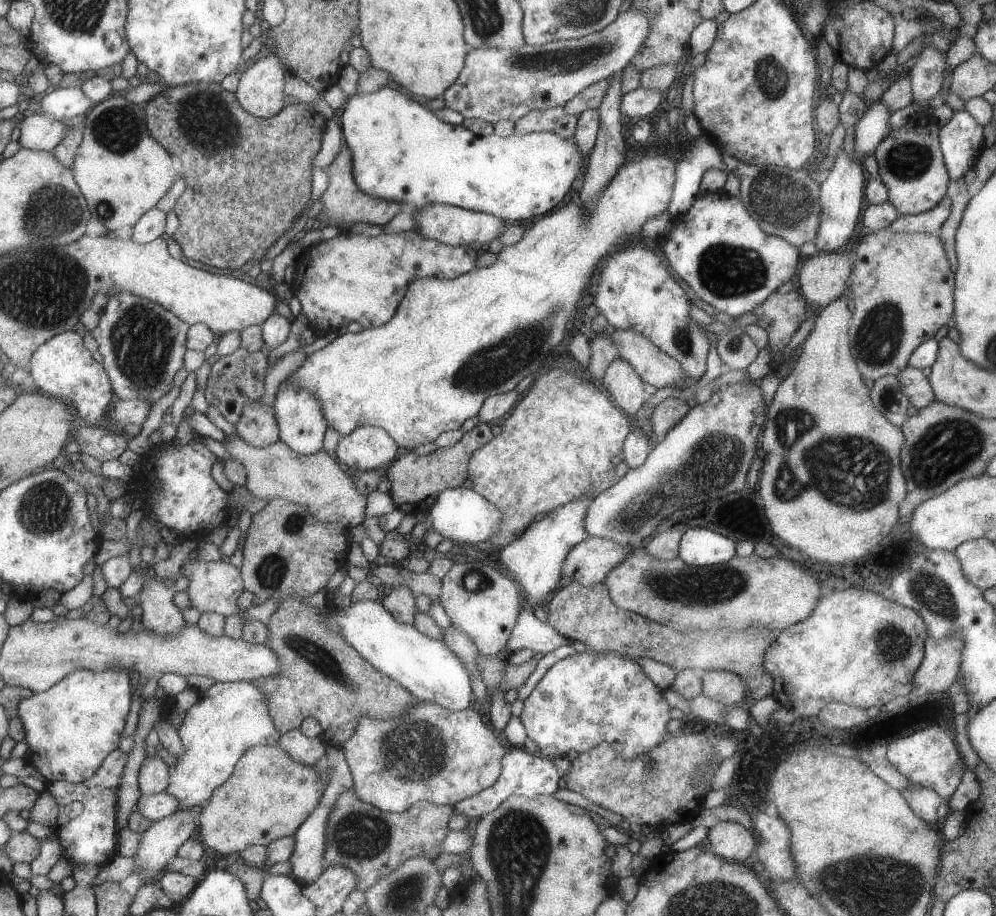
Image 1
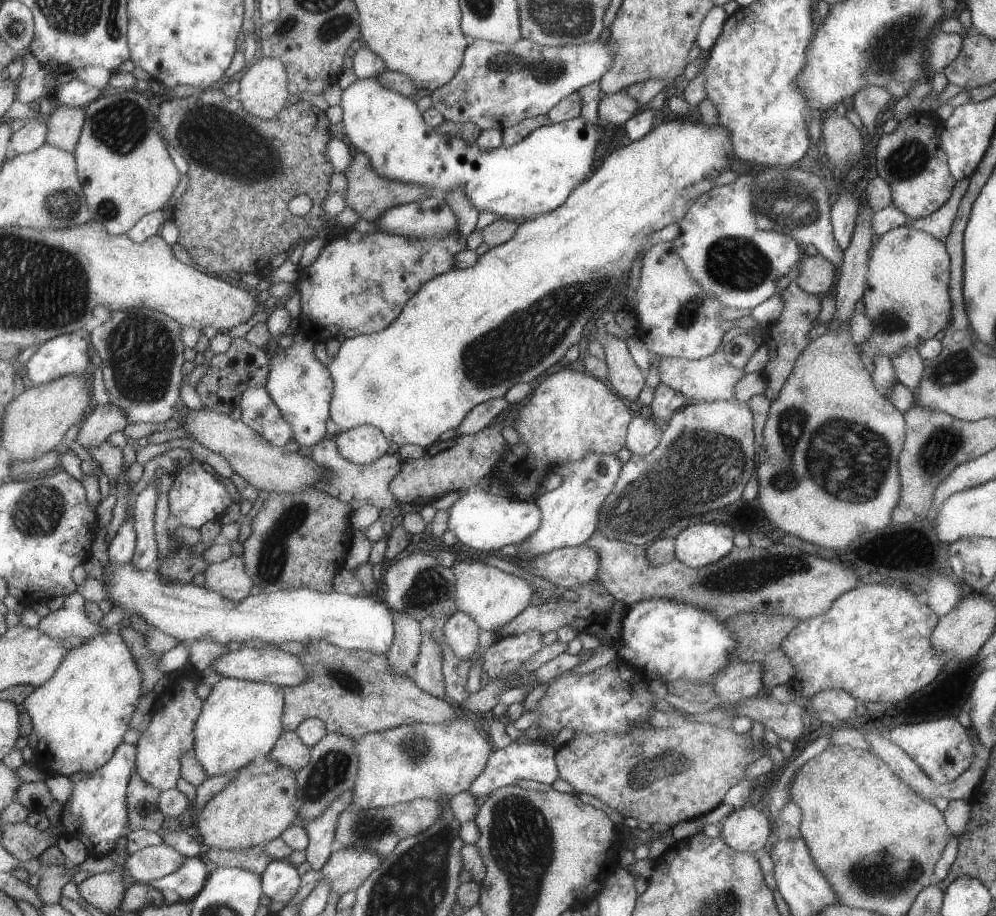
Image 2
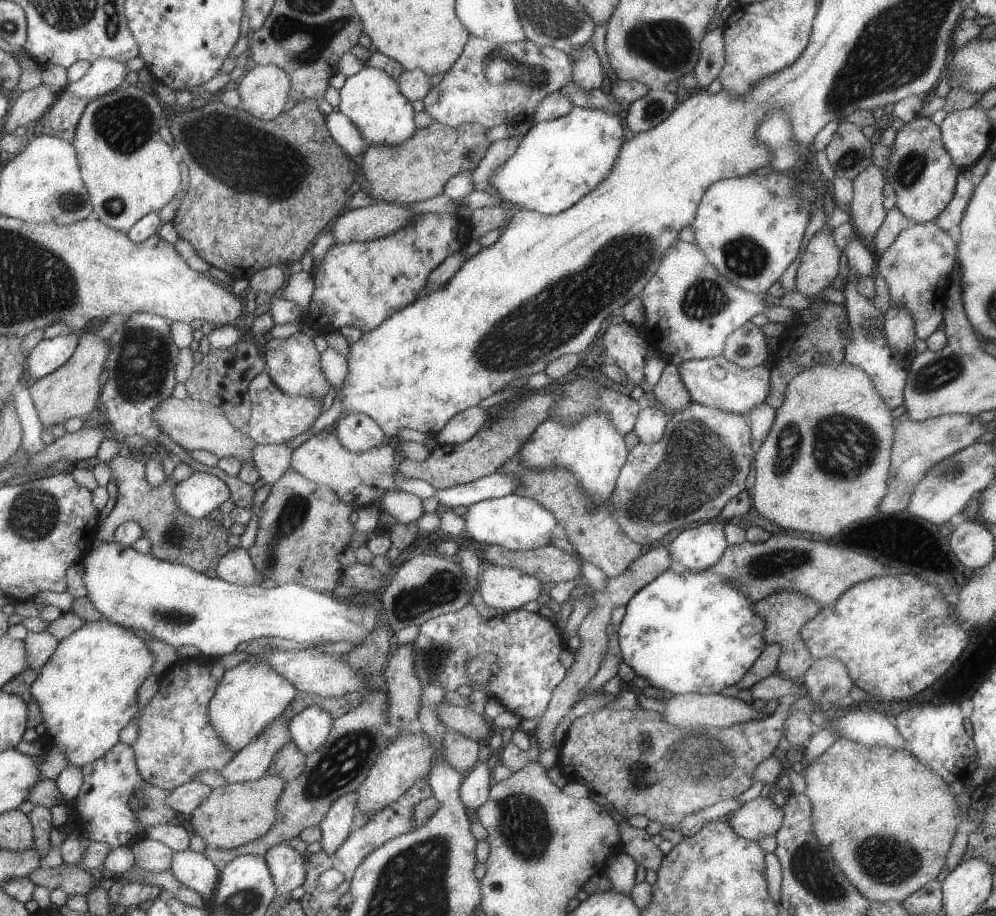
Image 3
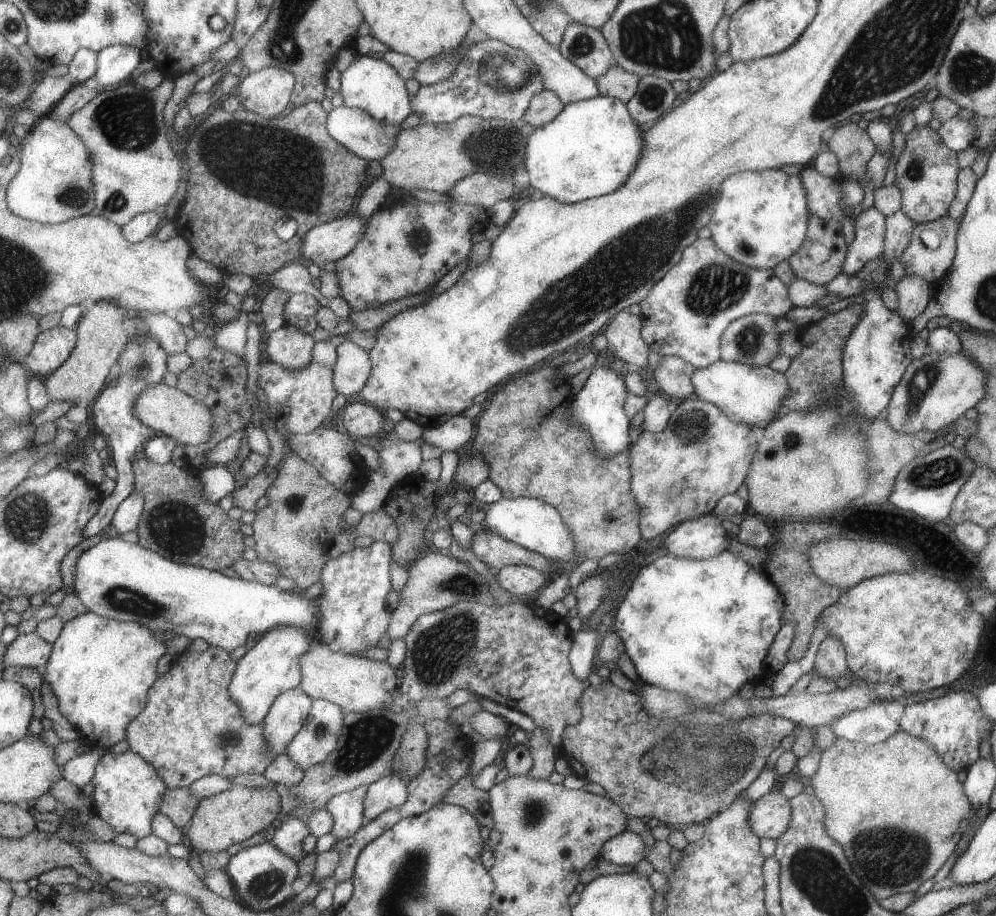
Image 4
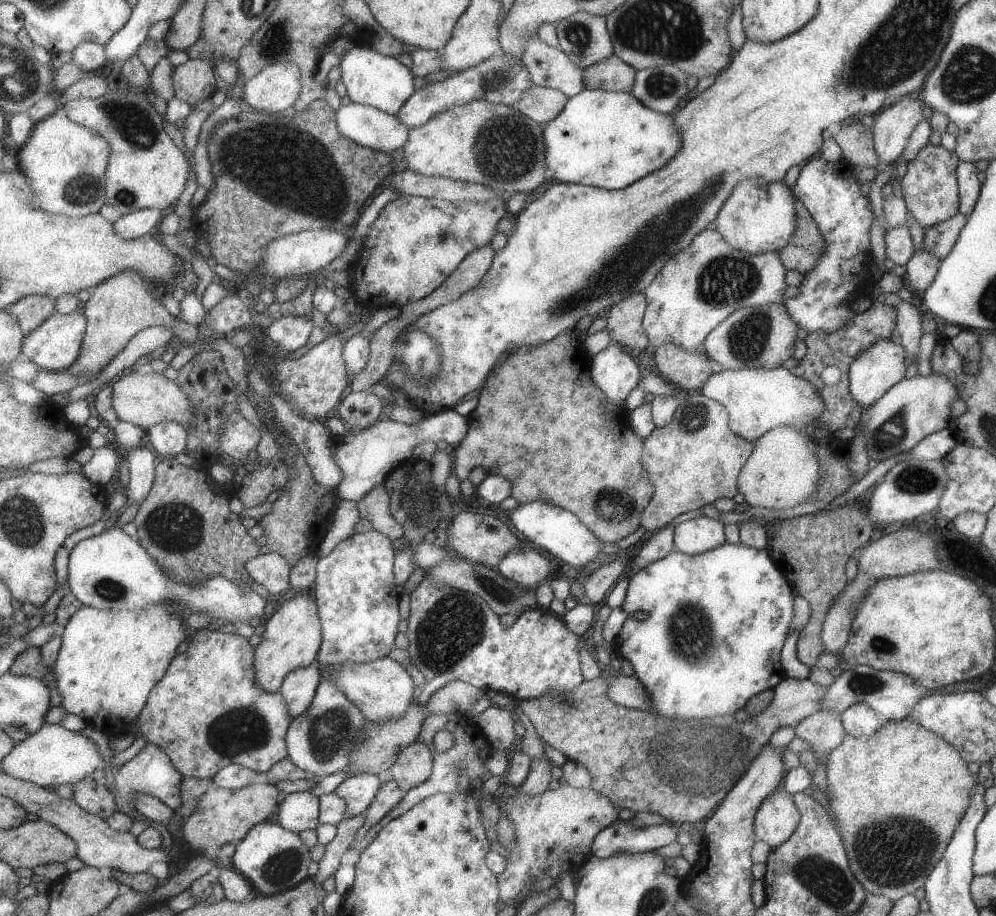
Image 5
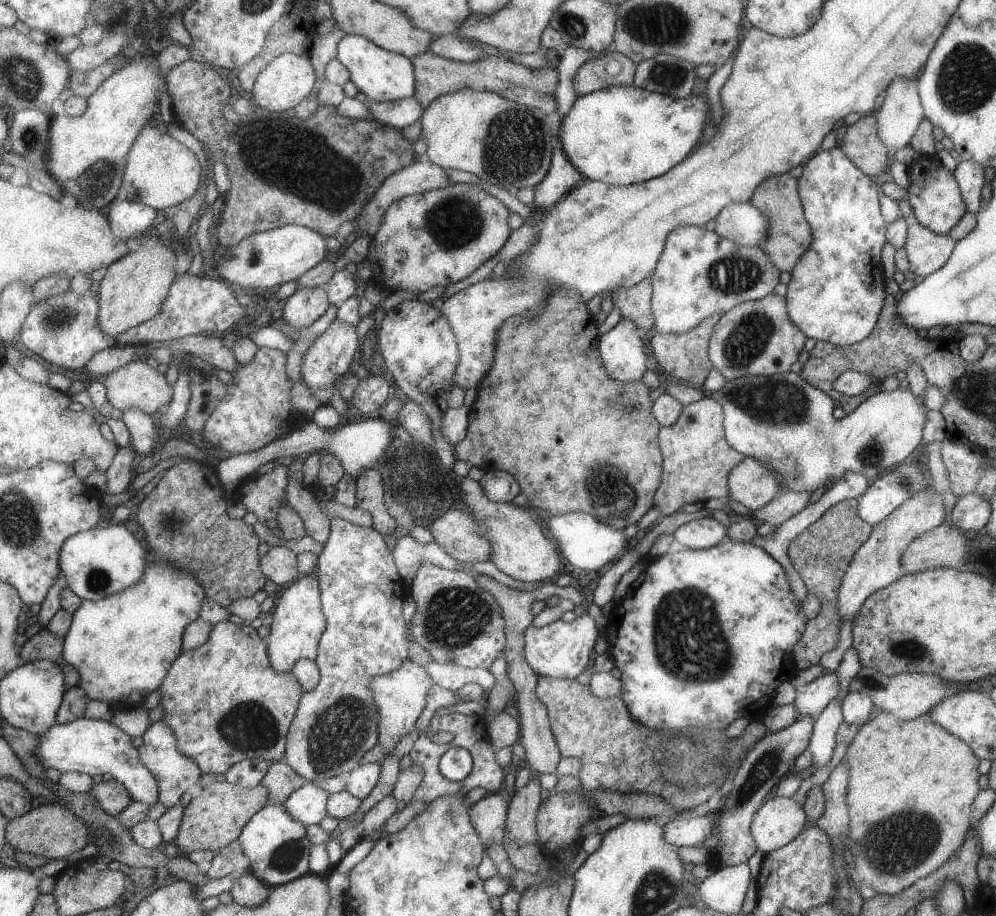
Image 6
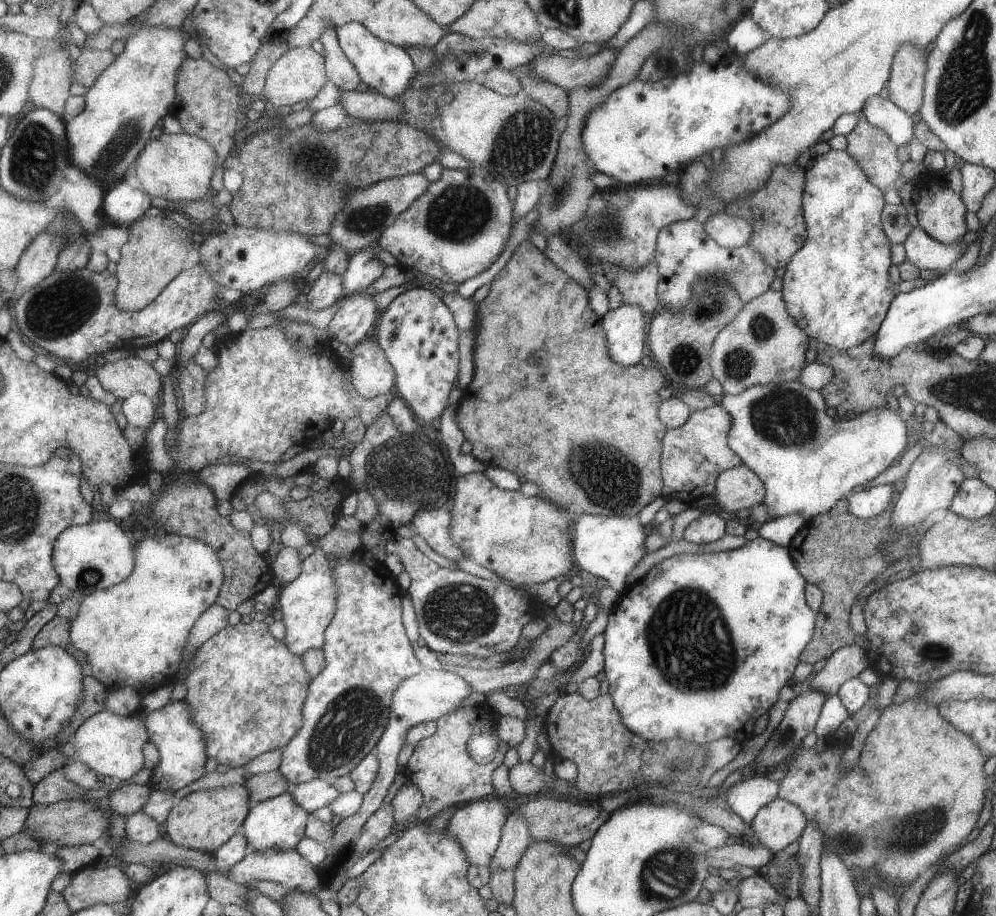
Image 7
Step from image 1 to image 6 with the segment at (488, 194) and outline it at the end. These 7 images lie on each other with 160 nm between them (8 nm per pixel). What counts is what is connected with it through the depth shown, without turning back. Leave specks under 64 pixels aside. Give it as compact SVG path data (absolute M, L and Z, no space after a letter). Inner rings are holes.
M348 34L339 41L338 57L351 73L351 82L369 100L394 101L416 93L416 66L408 56L377 46L365 35ZM609 85L592 93L577 96L563 118L559 118L557 138L567 160L585 179L601 181L613 186L640 183L662 175L688 156L689 150L701 136L709 114L709 103L699 97L696 89L683 98L648 91L633 85Z

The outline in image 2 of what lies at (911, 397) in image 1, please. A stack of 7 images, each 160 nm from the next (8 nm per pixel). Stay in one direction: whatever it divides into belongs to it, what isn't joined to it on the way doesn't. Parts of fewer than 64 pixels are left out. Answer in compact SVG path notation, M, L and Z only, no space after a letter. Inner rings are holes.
M907 347L906 350L895 353L890 362L894 370L894 378L913 394L924 370L922 358L916 347Z

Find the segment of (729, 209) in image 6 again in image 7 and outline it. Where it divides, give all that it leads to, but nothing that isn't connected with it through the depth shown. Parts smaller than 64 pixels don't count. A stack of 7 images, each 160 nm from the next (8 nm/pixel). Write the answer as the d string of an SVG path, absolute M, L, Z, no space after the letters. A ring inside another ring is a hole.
M724 211L711 214L702 226L709 238L726 248L745 245L752 236L753 228L750 217L729 216Z

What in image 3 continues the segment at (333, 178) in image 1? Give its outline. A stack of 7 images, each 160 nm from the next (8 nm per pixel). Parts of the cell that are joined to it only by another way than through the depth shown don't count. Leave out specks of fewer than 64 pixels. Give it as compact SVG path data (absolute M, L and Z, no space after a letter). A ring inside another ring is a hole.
M435 121L431 126L417 129L416 133L405 142L395 146L371 145L359 159L362 177L367 182L366 191L376 200L390 201L400 205L419 202L433 198L437 194L444 194L445 187L450 178L457 173L472 171L484 158L484 154L493 144L493 138L489 138L489 127L477 123L463 123L456 127L444 125Z

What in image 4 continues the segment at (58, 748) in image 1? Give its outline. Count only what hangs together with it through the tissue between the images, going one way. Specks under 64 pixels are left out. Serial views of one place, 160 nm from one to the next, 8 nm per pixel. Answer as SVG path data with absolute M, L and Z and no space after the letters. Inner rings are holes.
M87 611L81 616L66 622L59 638L52 644L53 652L49 657L45 672L45 681L52 684L60 700L60 711L89 741L88 752L110 749L126 738L128 726L140 716L149 702L149 693L159 680L157 664L168 652L167 642L157 640L154 630L136 622L123 622L102 617L96 612Z

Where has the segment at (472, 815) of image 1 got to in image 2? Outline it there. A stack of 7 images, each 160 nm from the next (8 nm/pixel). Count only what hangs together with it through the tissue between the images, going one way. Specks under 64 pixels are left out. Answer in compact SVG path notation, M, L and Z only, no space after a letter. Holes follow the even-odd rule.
M540 740L533 744L525 741L516 744L511 741L506 747L495 749L486 760L483 770L477 775L477 778L471 782L468 791L478 802L487 798L498 788L507 785L516 785L515 780L533 780L533 782L542 782L551 784L558 777L558 768L554 759L555 749L550 744L542 744Z

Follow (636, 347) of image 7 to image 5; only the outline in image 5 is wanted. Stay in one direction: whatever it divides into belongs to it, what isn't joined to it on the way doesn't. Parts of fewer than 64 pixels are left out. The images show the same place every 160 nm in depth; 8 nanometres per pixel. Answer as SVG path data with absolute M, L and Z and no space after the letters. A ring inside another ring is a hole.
M609 343L592 358L592 381L605 395L606 413L616 413L625 397L636 388L639 368L633 358L621 348L621 343Z

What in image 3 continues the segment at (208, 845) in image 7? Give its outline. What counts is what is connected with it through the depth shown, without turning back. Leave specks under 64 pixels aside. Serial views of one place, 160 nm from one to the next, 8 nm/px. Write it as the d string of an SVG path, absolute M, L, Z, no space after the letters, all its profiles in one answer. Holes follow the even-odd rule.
M267 774L258 781L231 783L224 787L217 787L211 791L207 800L204 800L191 814L193 832L205 841L205 844L218 849L233 850L237 847L252 843L265 836L279 819L278 802L287 781L280 776Z

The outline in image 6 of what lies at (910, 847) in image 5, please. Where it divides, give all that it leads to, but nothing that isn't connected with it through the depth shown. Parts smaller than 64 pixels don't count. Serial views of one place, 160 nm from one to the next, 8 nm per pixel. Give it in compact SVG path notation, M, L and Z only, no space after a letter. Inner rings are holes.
M885 711L861 725L840 763L848 766L847 825L855 843L851 851L859 878L879 895L892 895L943 865L965 842L970 829L971 802L977 787L978 758L972 747L949 734L927 712L913 720L900 721Z

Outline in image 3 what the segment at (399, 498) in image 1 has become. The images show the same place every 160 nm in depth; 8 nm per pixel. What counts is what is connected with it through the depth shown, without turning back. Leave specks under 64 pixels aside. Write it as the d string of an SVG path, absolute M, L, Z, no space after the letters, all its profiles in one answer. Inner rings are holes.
M557 389L541 394L534 392L525 400L515 402L511 409L503 410L491 424L483 426L468 441L456 445L439 443L422 462L401 457L397 469L406 477L427 481L435 489L467 485L479 477L486 477L497 472L504 460L520 450L536 426L550 416L550 409L560 402L561 397Z

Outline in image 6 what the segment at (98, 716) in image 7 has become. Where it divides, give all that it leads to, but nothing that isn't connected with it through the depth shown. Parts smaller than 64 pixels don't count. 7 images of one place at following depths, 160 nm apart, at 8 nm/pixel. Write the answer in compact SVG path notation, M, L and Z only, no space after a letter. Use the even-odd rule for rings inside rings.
M81 717L64 725L57 722L48 733L41 735L36 755L40 758L40 772L51 767L61 774L77 771L89 773L96 779L110 774L127 787L135 801L143 801L151 806L157 803L159 784L139 758L139 750L133 744L133 738L109 721Z

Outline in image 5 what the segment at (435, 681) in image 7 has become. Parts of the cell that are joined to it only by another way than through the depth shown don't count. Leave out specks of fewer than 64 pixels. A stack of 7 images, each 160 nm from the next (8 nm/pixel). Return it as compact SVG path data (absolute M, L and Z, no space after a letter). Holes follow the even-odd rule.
M383 657L370 663L357 664L349 661L334 667L337 684L344 693L364 712L369 721L384 723L403 718L414 704L416 686L411 674L403 664L390 657Z

